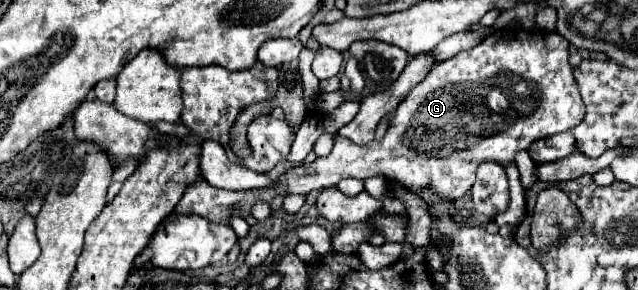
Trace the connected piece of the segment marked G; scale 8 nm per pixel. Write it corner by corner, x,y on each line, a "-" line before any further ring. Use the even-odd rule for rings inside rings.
498,29
486,35
480,45
434,65
426,79
398,105
382,139
354,145
338,135
328,157
310,165
294,165
280,175
280,185
270,193
230,193
198,181
186,189
176,211
230,223
234,215
250,213
256,199
270,203
276,195
308,195
334,187
346,177
368,179
372,175
398,179
408,189
430,187
434,193
458,201
474,183
478,161
492,159
504,167
514,161
516,151
528,149
538,137
562,133
562,129
572,129
582,121
584,105
574,85
568,55
568,41
554,31

